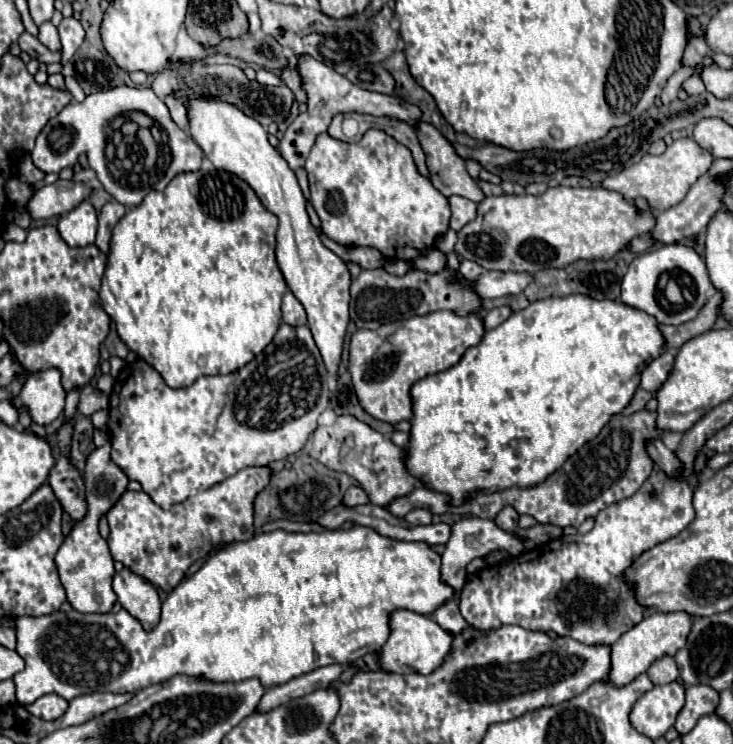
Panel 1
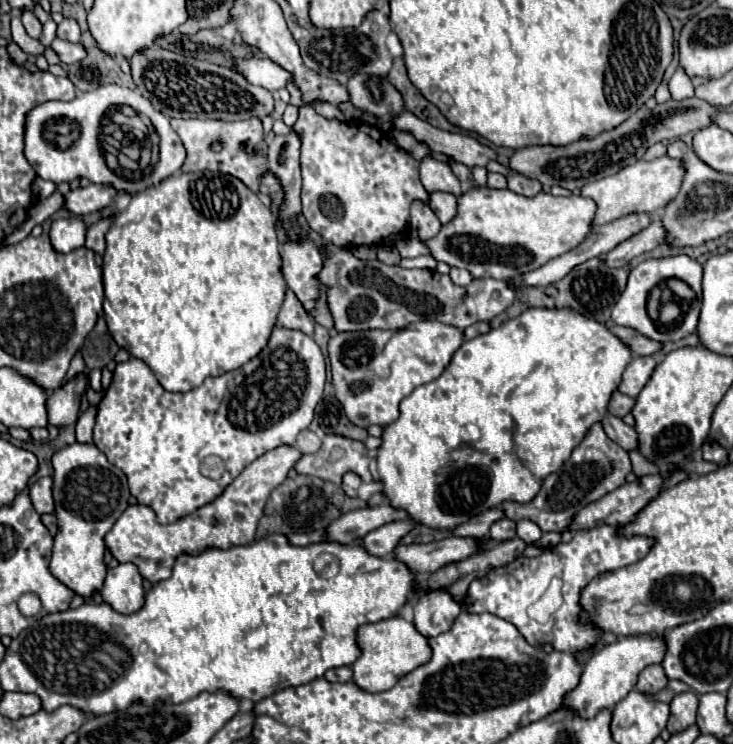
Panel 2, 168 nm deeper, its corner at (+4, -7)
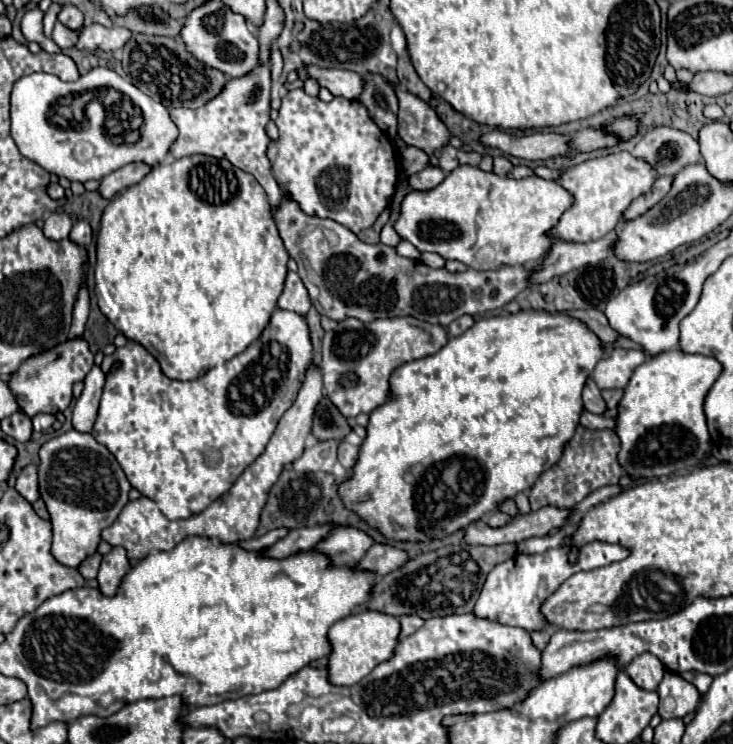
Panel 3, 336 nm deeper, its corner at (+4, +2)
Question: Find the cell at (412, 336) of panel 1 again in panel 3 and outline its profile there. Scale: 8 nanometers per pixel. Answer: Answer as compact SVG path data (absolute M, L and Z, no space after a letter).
M345 318L335 330L323 336L323 384L329 400L341 410L345 418L361 412L371 414L391 398L389 378L401 364L437 354L449 340L445 326L433 326L415 318L383 318L361 322Z

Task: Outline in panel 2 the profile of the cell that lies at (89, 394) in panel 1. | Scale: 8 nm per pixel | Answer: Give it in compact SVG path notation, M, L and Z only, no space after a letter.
M79 373L75 379L65 381L61 387L47 395L47 419L49 425L71 425L79 417L79 397L83 395L87 385L85 373Z

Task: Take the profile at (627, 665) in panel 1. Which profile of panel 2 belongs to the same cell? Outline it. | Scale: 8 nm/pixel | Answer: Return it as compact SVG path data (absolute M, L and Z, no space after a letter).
M655 635L619 637L613 643L597 649L585 663L575 689L565 693L563 707L583 719L593 719L603 709L613 709L637 683L637 675L651 663L661 663L665 655L665 639Z

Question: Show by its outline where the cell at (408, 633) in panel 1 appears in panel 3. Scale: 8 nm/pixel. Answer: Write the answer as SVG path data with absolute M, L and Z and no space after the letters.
M363 610L335 622L329 630L329 642L333 646L329 656L329 682L337 686L353 686L365 678L373 666L393 658L393 650L399 642L399 620L389 614L377 614L375 610Z

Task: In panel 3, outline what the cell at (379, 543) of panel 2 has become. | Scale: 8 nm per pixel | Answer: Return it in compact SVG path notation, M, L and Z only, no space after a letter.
M339 526L315 548L325 552L333 564L355 564L367 554L373 544L375 540L367 532L353 526Z

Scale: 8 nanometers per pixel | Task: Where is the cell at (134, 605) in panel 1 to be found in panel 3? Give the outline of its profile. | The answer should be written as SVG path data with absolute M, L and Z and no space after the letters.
M121 546L113 548L109 554L103 556L97 580L99 580L99 590L105 596L115 596L121 584L121 578L125 576L125 572L131 568L129 558L125 554L125 550Z

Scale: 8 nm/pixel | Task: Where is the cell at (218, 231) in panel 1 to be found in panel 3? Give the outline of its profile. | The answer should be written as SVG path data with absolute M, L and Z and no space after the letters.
M189 156L175 160L173 164L155 166L141 182L125 188L117 194L101 216L101 230L97 238L97 268L95 268L95 292L101 312L107 320L121 332L125 338L139 342L157 358L165 376L173 380L195 380L205 374L209 368L217 364L225 364L233 356L241 354L251 342L255 342L265 326L269 324L271 312L277 306L277 298L281 296L285 276L287 276L287 250L283 248L283 240L275 228L271 218L271 204L267 200L261 184L247 172L235 168L229 160L219 160L211 156Z

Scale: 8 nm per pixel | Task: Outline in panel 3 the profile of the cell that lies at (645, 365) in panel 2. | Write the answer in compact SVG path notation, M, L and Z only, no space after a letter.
M615 348L605 360L599 360L599 364L593 370L593 380L597 386L603 388L625 388L633 370L645 362L643 350L625 350Z

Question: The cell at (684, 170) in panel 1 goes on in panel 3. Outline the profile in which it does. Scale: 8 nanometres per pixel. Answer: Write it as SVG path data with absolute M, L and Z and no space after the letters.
M619 150L567 168L557 182L573 194L575 202L561 216L559 224L551 230L551 236L553 238L559 236L561 240L571 240L571 242L589 242L603 238L617 226L625 208L635 198L651 190L657 176L659 176L657 170L653 170L649 162L645 162L643 158L633 158L629 152L619 152Z

